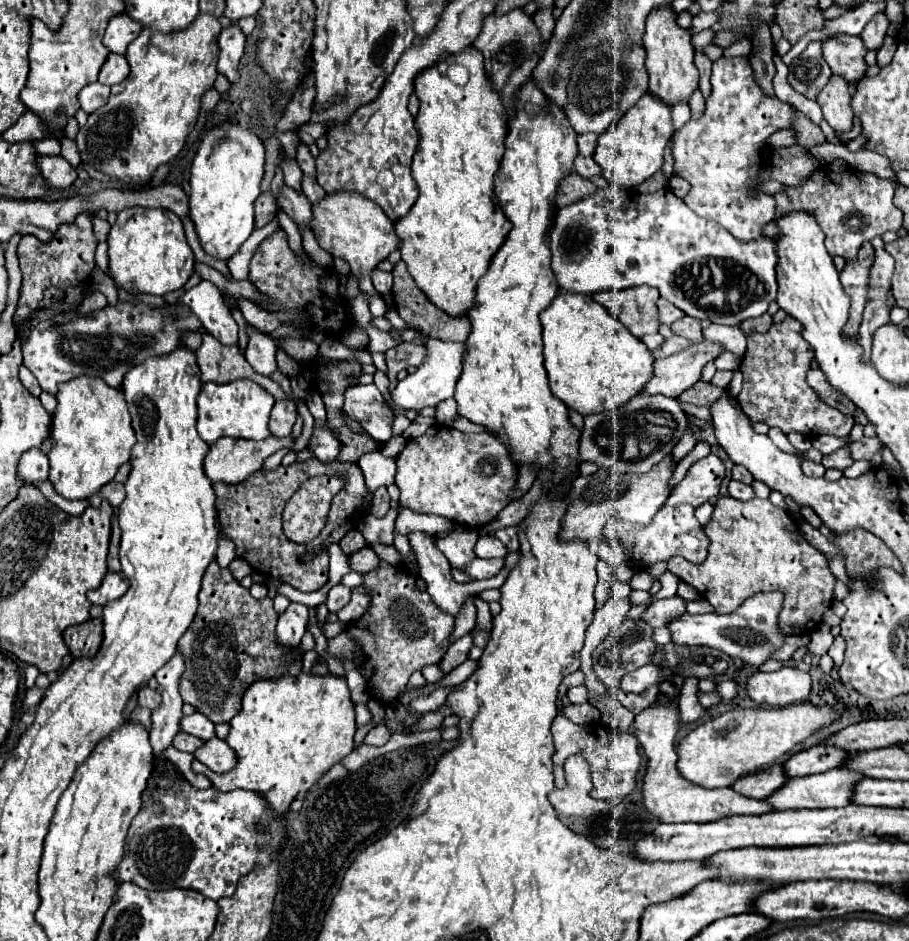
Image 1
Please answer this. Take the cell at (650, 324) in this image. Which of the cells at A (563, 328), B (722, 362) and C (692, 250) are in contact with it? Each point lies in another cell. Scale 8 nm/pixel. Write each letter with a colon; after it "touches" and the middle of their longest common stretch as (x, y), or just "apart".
A: touches (614, 317)
B: apart
C: touches (630, 287)

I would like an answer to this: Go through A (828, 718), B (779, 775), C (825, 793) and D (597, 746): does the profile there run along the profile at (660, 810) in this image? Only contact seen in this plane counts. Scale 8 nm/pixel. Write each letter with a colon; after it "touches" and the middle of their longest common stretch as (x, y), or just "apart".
A: touches (692, 781)
B: touches (747, 795)
C: touches (769, 804)
D: touches (636, 736)

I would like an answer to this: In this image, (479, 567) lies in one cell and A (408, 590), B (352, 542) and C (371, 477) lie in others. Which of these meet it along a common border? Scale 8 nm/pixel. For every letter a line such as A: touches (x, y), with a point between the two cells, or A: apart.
A: apart
B: apart
C: apart

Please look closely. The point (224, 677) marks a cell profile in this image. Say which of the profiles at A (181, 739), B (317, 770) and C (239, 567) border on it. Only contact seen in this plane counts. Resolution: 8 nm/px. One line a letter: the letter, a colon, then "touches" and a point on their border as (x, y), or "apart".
A: apart
B: touches (258, 681)
C: touches (232, 574)

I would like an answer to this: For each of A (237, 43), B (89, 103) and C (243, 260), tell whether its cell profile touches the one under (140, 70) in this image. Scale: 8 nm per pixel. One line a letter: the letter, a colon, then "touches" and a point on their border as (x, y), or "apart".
A: touches (218, 52)
B: touches (103, 104)
C: apart

